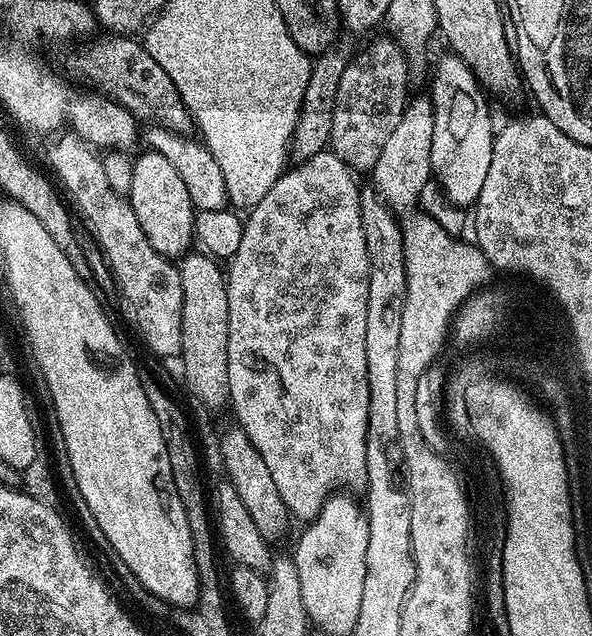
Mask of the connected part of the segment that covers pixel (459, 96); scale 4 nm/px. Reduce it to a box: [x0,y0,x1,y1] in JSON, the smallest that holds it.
[429,56,495,207]

